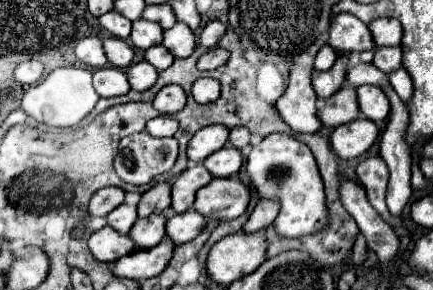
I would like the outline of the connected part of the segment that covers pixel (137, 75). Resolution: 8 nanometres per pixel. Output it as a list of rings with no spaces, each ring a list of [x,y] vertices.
[[[141,61],[141,63],[129,67],[127,79],[129,79],[129,85],[133,91],[147,91],[157,81],[157,71],[153,65]]]

